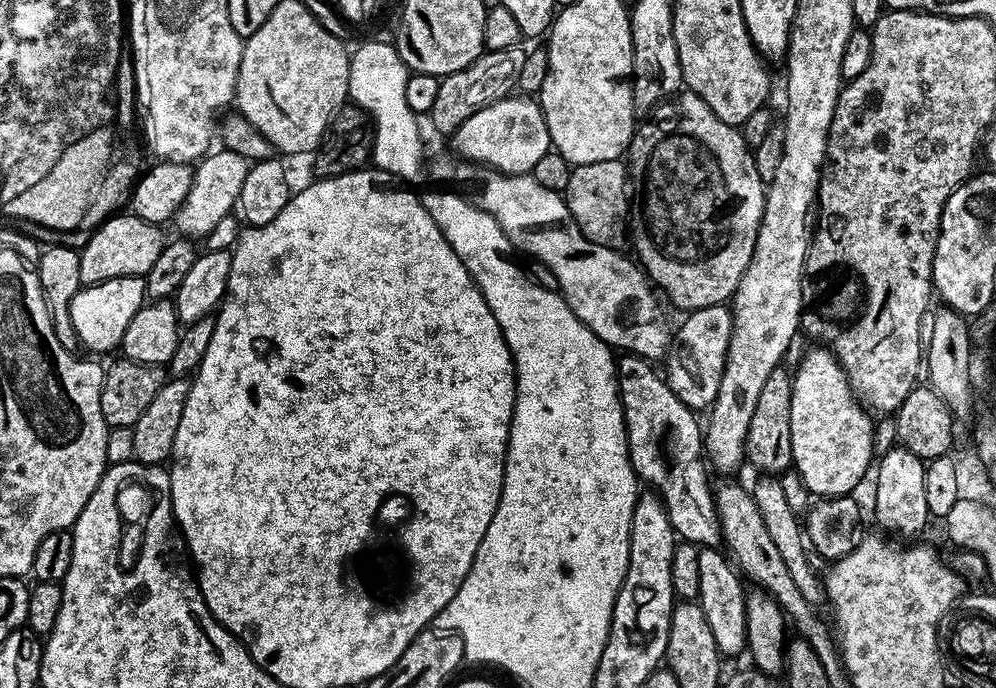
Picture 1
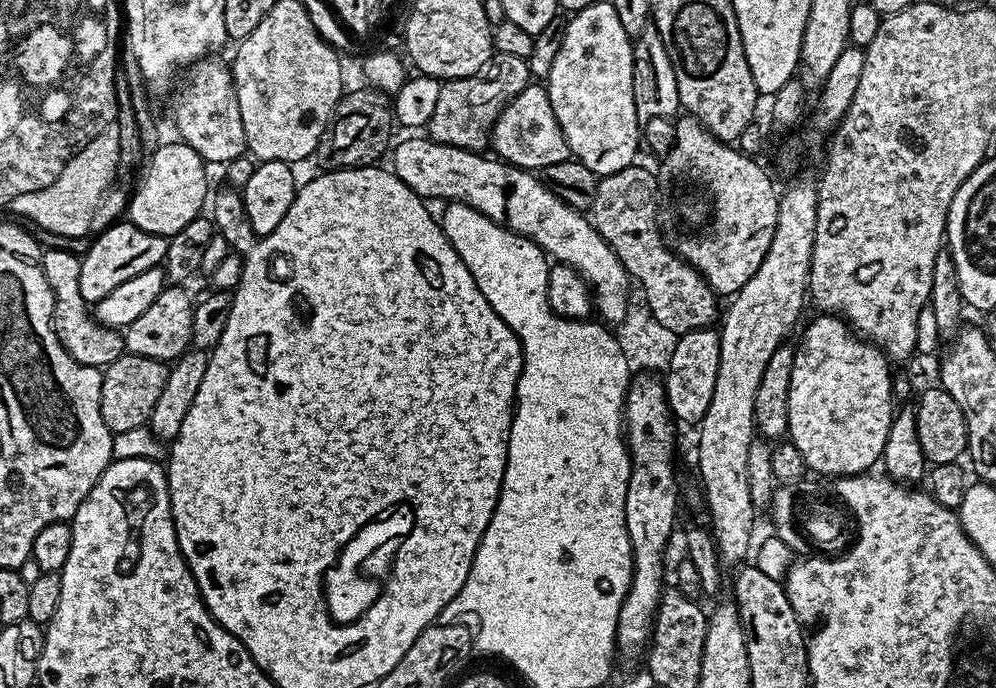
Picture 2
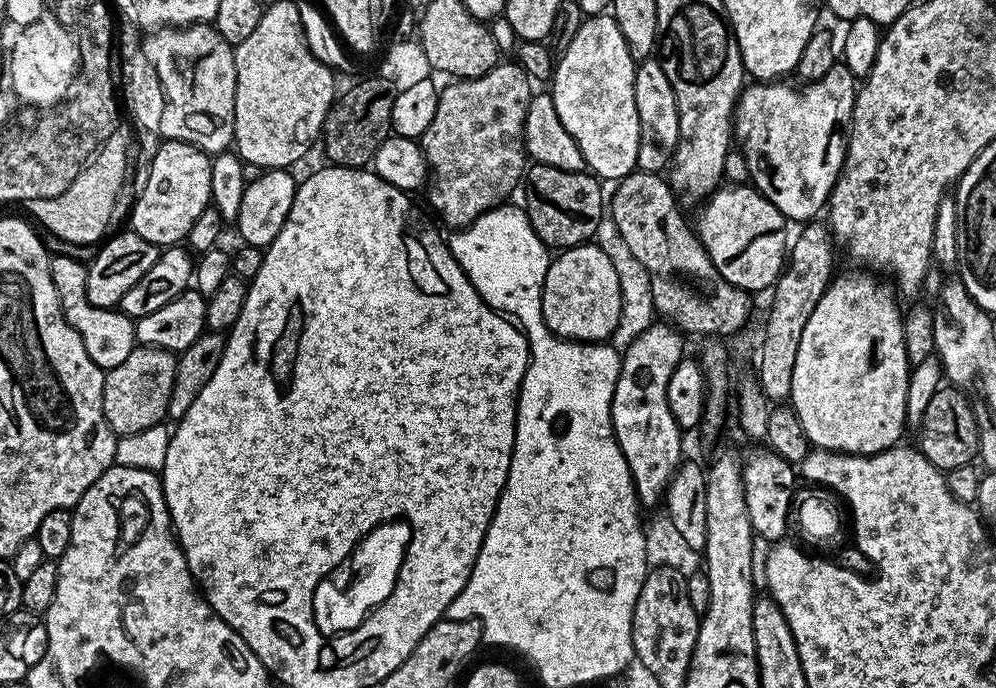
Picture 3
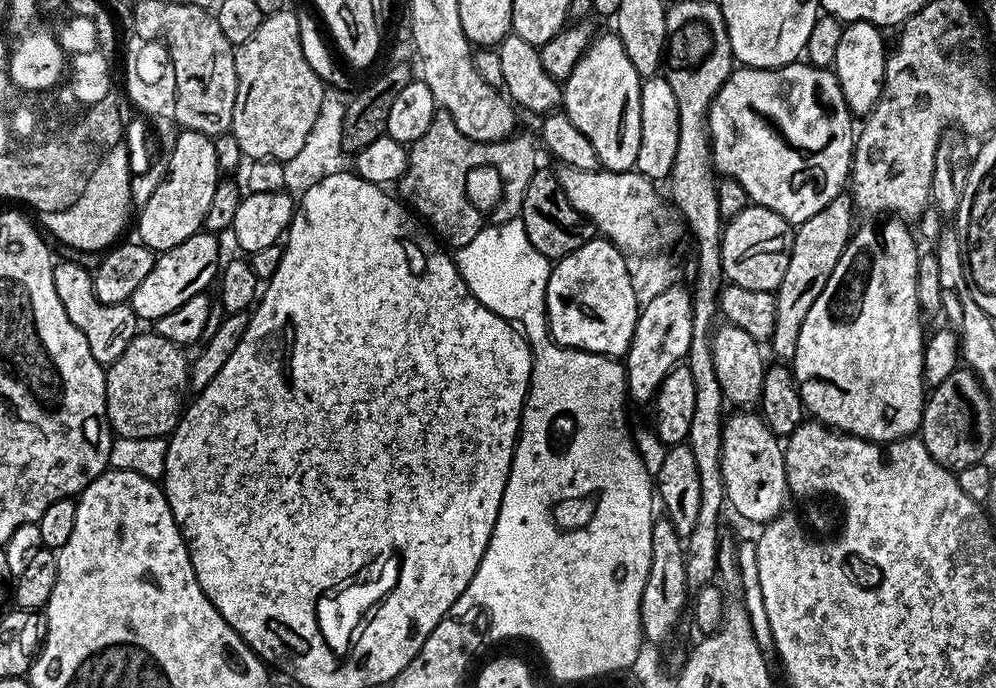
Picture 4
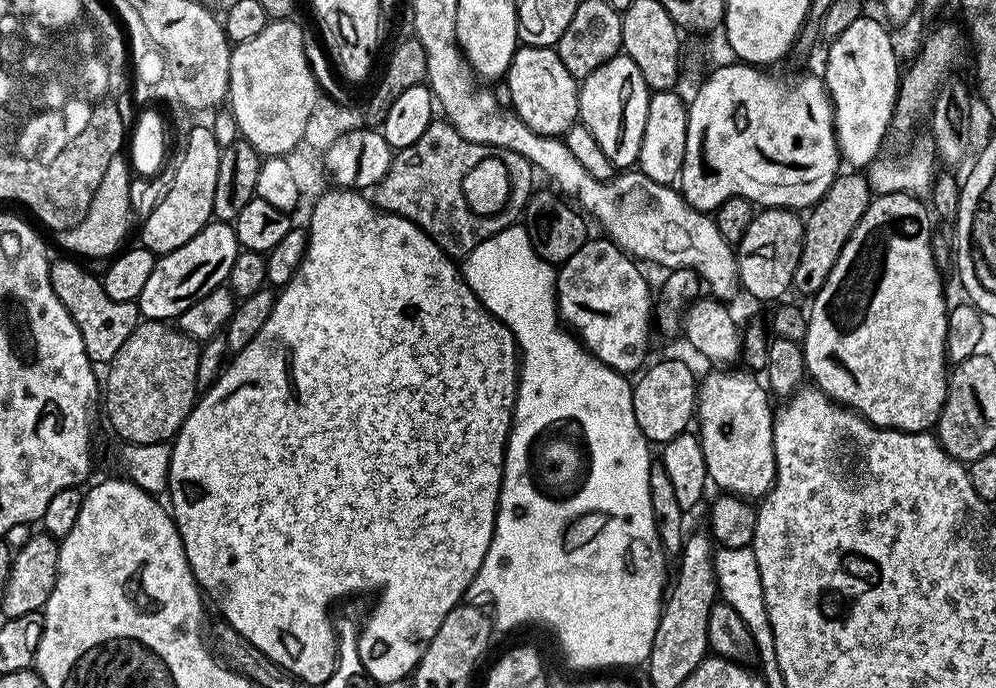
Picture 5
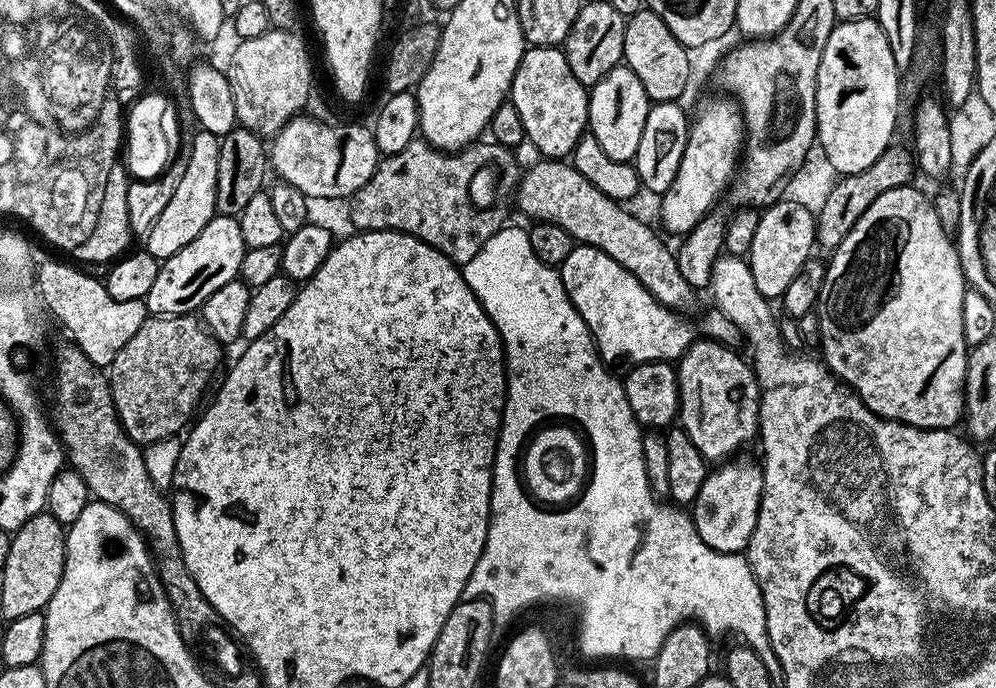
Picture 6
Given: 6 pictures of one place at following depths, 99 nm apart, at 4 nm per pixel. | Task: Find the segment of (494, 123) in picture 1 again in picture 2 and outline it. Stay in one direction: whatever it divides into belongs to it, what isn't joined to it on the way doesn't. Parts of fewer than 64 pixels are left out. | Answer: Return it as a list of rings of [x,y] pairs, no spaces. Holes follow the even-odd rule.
[[[528,83],[502,109],[492,127],[490,148],[504,162],[527,170],[543,170],[546,166],[554,166],[554,162],[566,162],[570,159],[566,134],[562,134],[562,126],[554,114],[548,89],[543,83]]]

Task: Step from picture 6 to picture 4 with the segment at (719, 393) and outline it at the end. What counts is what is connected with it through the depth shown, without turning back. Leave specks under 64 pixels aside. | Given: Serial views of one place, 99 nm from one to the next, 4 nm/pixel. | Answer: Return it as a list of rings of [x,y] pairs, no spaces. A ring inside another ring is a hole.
[[[736,410],[727,417],[722,430],[722,482],[724,483],[724,499],[729,509],[733,508],[744,520],[755,526],[763,526],[775,520],[785,511],[784,503],[790,500],[788,479],[786,478],[786,462],[781,441],[768,428],[764,417],[752,410]]]

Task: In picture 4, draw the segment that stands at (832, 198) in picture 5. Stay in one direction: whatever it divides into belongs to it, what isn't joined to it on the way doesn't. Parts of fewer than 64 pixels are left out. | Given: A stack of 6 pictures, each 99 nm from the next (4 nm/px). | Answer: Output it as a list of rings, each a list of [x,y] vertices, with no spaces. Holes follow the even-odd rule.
[[[843,192],[836,195],[826,206],[822,206],[818,214],[813,214],[806,218],[806,222],[795,225],[790,266],[786,266],[786,274],[774,293],[776,321],[770,347],[777,356],[777,361],[791,362],[794,358],[794,350],[798,350],[798,333],[802,330],[802,321],[806,319],[810,306],[814,306],[818,294],[822,294],[826,282],[830,282],[830,274],[834,274],[834,266],[838,266],[838,258],[842,258],[852,238],[852,212],[854,213],[855,208],[851,195]]]

